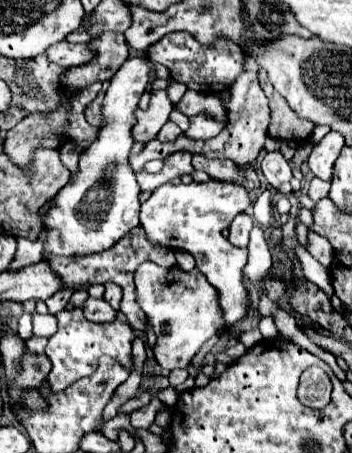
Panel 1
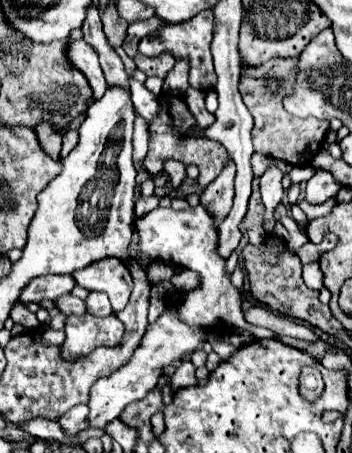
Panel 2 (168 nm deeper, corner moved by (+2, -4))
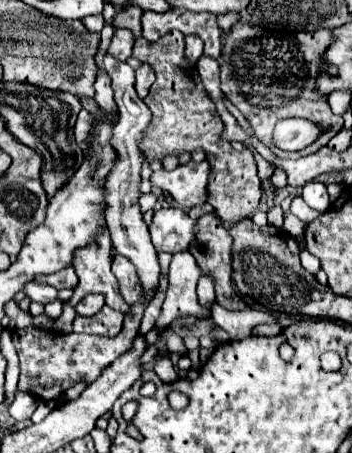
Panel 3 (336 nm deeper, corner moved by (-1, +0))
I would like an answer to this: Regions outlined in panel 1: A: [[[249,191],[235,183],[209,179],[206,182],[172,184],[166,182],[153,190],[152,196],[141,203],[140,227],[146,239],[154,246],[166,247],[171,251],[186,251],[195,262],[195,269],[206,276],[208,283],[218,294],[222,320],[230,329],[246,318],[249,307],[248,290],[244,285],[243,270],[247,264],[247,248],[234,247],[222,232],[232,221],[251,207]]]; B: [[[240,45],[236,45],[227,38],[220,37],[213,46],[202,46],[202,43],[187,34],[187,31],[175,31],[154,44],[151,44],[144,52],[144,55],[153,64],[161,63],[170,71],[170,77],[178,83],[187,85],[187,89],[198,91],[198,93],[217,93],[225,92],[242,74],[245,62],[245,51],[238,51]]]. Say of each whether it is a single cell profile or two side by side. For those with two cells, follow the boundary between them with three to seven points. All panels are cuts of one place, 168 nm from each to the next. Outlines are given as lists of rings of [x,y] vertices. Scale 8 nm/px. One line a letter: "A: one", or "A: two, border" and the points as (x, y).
A: one
B: one

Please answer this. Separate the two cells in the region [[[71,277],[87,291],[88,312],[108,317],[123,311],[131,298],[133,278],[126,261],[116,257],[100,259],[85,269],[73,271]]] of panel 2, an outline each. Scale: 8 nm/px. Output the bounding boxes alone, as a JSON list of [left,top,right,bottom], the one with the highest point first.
[[71,257,133,312],[87,291,114,317]]

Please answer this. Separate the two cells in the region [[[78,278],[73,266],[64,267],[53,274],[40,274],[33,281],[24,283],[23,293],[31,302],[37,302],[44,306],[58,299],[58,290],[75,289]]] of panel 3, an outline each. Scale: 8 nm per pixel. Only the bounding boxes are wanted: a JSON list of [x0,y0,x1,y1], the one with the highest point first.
[[34,266,78,289],[22,280,58,306]]

